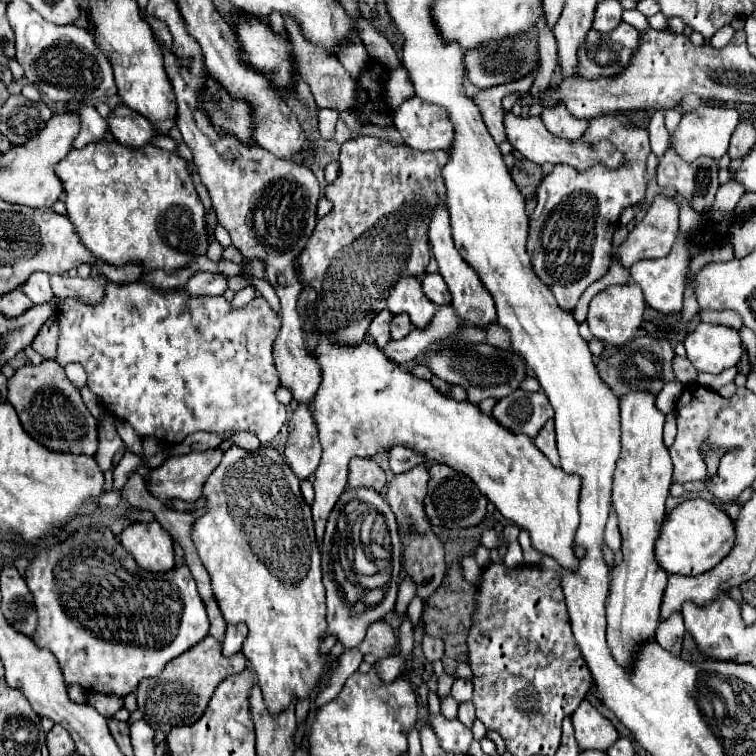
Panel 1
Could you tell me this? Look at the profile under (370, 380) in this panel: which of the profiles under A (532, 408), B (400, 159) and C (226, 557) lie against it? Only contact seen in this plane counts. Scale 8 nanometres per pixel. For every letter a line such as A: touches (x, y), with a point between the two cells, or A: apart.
A: touches (509, 428)
B: touches (337, 341)
C: touches (313, 525)

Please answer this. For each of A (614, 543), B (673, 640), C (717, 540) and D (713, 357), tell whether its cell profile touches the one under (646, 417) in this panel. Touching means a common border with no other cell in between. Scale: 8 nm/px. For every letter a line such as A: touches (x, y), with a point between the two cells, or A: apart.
A: touches (618, 527)
B: touches (655, 629)
C: touches (655, 547)
D: apart

